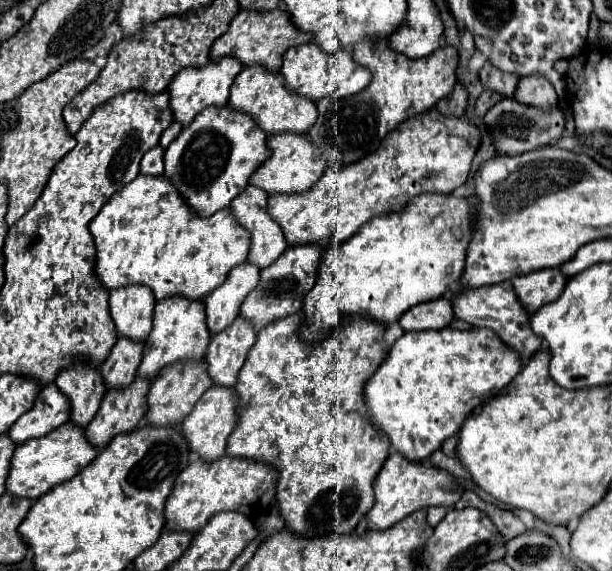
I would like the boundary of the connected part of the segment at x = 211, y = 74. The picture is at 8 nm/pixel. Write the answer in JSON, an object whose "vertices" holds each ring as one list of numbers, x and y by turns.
{"vertices":[[217,57,217,59,209,59,209,63,203,67,181,69,169,85,173,117,185,127,195,119,197,113,201,113,209,105,225,105,229,97,229,87,235,81,235,75,241,73,241,69,243,69,243,63,235,57]]}

